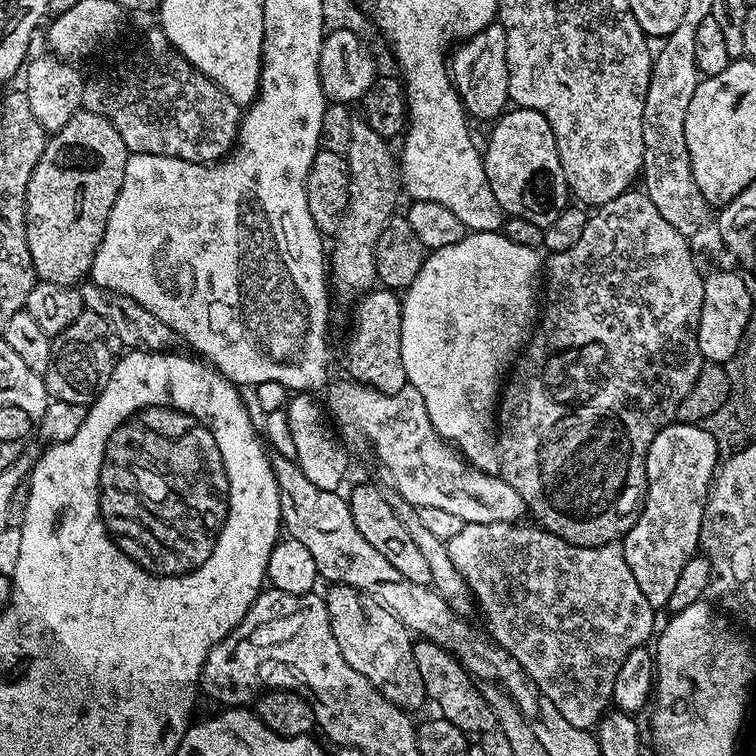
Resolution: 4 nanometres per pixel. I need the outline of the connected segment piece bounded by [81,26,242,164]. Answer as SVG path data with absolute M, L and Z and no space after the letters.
M158 26L153 27L135 50L132 64L126 65L117 74L104 74L85 83L81 107L106 118L118 130L129 153L158 154L192 164L215 163L223 159L236 143L242 119L241 107L216 83L186 62Z

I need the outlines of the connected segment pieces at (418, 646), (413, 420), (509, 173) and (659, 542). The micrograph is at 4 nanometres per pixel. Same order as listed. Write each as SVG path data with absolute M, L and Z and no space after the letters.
M417 639L412 644L412 657L418 664L418 674L422 674L424 695L436 703L436 712L467 734L488 732L497 727L496 715L488 704L487 695L476 689L474 681L468 677L469 669L451 651L440 647L434 641Z
M351 378L343 379L333 379L327 385L327 415L345 441L358 439L361 432L372 443L372 448L376 451L376 460L384 467L384 472L388 475L389 482L392 483L391 491L395 495L401 496L406 502L410 502L415 509L434 506L437 510L446 510L450 514L458 514L458 518L463 520L465 524L516 522L521 519L520 515L522 517L525 515L526 509L522 498L518 498L516 491L507 482L500 479L499 475L481 472L471 466L459 468L456 465L457 457L455 455L452 457L444 449L447 447L436 435L418 390L406 386L397 392L379 392L368 387L367 384L359 383Z
M512 106L496 117L491 128L492 133L488 136L488 145L483 145L482 155L486 178L501 213L526 218L526 222L534 222L534 226L539 228L550 226L550 222L554 222L554 218L558 218L558 214L562 214L562 210L570 204L568 183L562 174L562 162L558 158L558 146L554 142L550 122L546 122L538 110Z
M673 422L660 429L646 454L648 488L640 517L622 541L624 557L653 610L667 609L682 566L697 555L704 507L718 468L714 438L700 424Z

